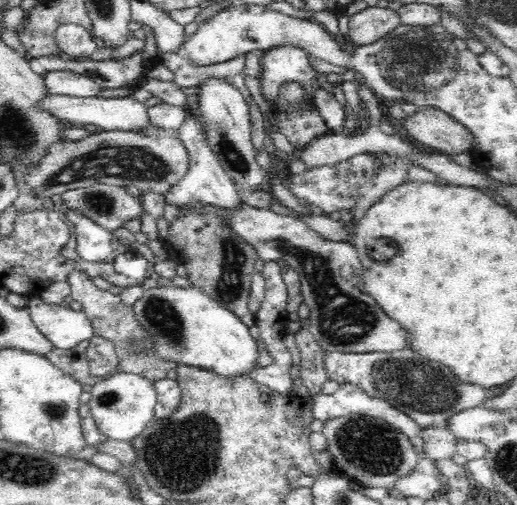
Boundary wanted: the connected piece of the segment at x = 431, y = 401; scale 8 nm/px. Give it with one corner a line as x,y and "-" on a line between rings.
409,346
380,353
323,352
323,363
329,379
354,384
369,396
389,402
423,428
443,428
453,413
482,406
487,400
481,387
458,382
449,367
423,359

